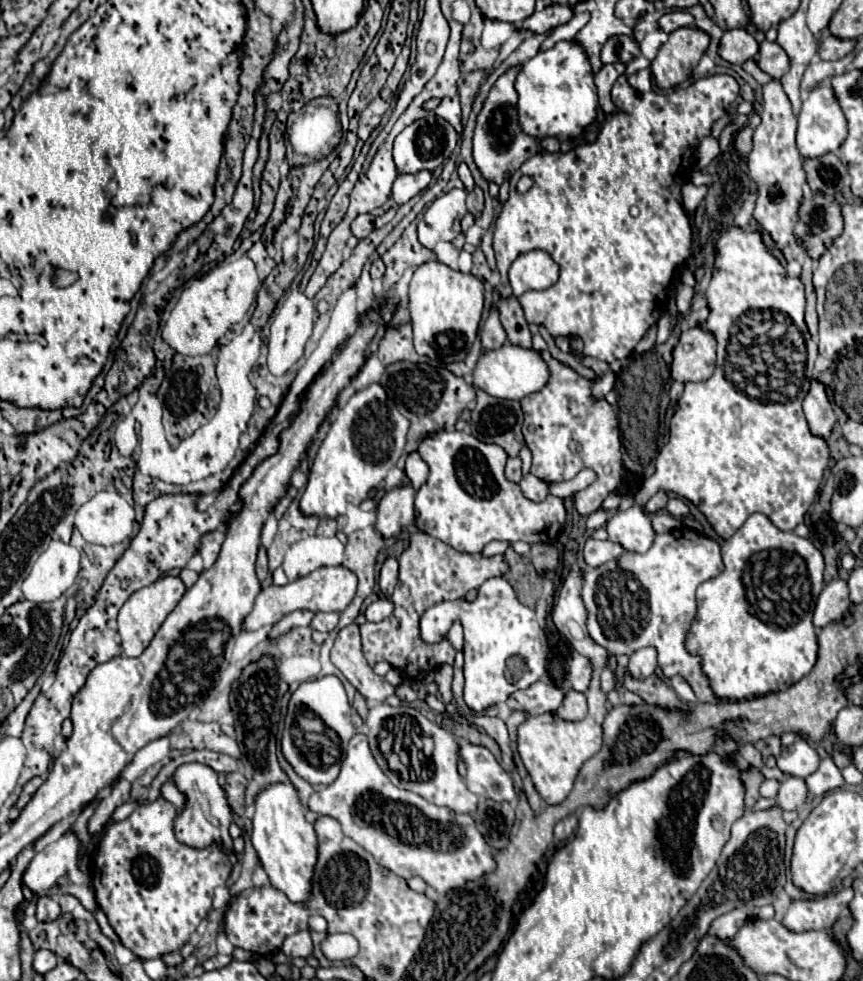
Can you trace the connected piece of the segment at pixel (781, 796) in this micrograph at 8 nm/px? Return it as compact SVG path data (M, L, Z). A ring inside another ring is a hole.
M789 776L781 788L779 788L779 794L777 794L777 802L783 810L799 810L805 802L807 802L807 786L805 786L805 780L801 778L795 778L795 776Z

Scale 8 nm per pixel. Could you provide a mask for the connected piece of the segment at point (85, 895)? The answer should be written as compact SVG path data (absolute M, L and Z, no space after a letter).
M63 834L57 842L49 844L45 850L37 852L35 858L31 860L25 876L23 876L23 884L35 892L37 896L55 896L55 894L71 894L75 896L89 912L95 912L97 900L95 900L95 892L93 892L93 884L91 878L87 874L83 874L79 870L79 860L77 860L77 852L79 852L79 840L75 834Z

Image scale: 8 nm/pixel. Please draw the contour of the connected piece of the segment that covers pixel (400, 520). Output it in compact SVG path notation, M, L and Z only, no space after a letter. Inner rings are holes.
M405 476L399 488L389 490L377 506L377 530L383 538L397 538L415 520L415 490Z

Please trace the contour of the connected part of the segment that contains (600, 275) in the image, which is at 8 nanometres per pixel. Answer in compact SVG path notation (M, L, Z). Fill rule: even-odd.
M725 74L701 78L689 88L673 94L643 92L641 96L629 86L625 76L619 76L611 90L617 114L607 116L607 122L593 144L577 146L569 154L535 154L513 172L511 192L495 222L493 234L497 268L501 272L501 282L497 286L499 294L503 298L511 296L507 280L511 262L519 254L529 252L529 248L541 248L551 254L561 272L557 284L551 288L519 296L527 322L545 326L553 338L583 338L583 356L593 356L605 362L613 362L613 356L617 360L627 358L649 326L657 324L661 318L661 312L667 308L667 286L673 272L691 254L691 222L681 204L681 186L689 180L693 170L699 138L711 134L713 122L725 116L725 108L737 98L737 94L739 84ZM523 174L529 174L535 180L527 194L519 194L515 188Z

